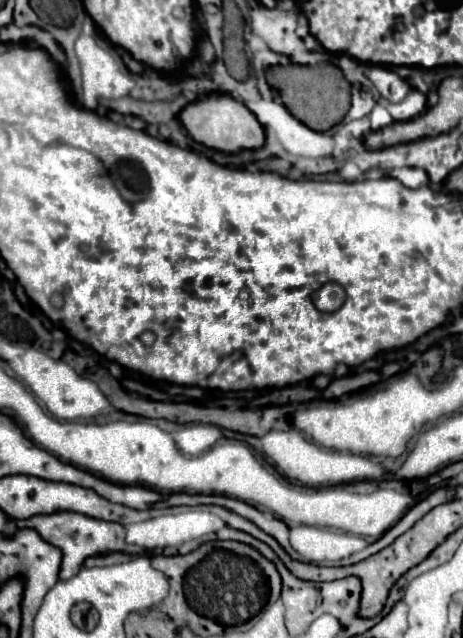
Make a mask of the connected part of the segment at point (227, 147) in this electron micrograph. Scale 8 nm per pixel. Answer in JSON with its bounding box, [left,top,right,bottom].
[180,94,266,154]

